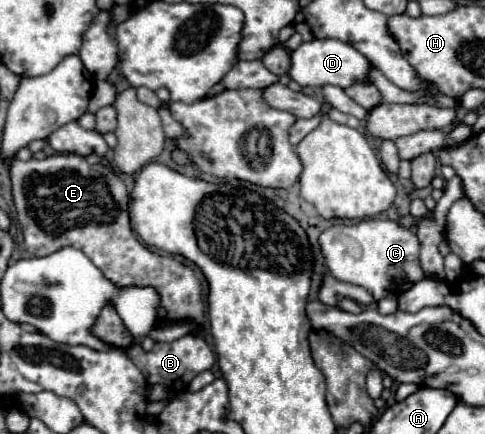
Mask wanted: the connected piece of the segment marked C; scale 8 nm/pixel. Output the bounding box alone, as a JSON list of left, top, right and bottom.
[319,220,423,300]

